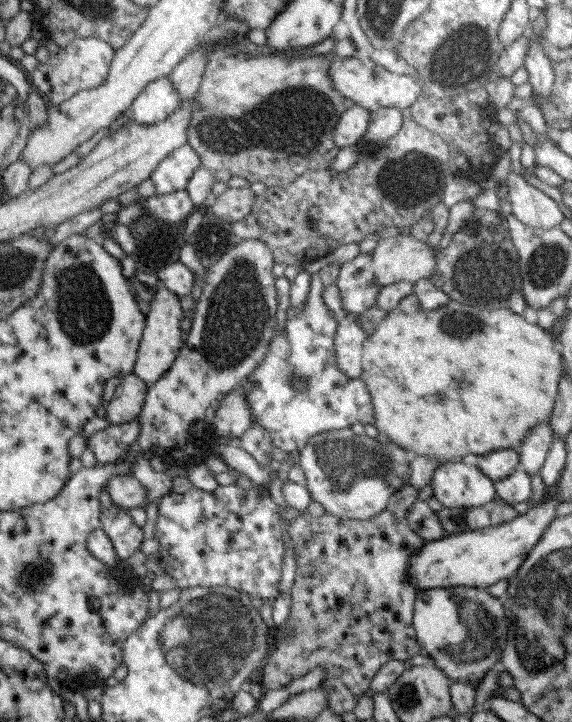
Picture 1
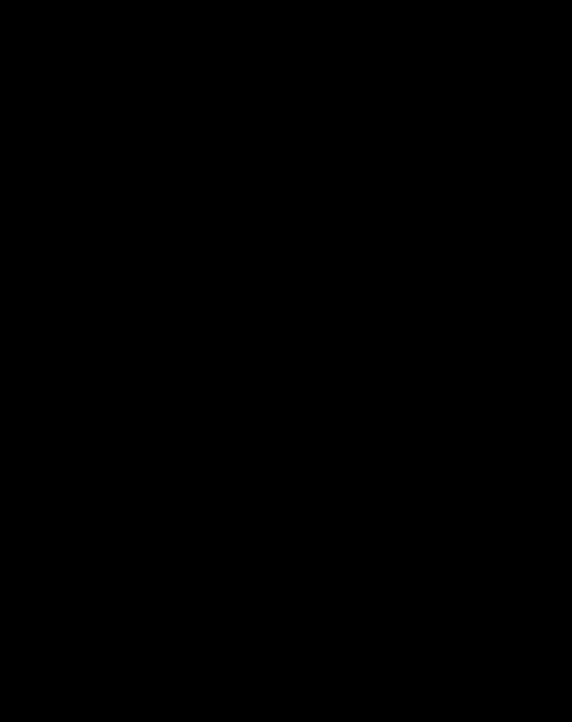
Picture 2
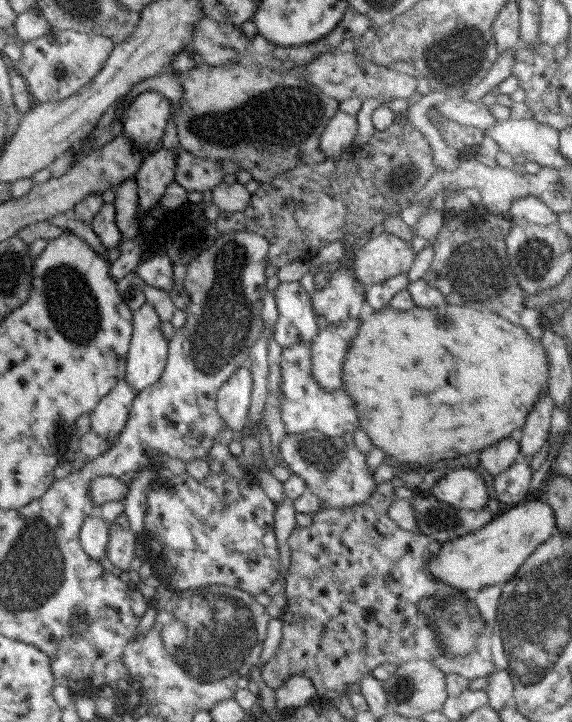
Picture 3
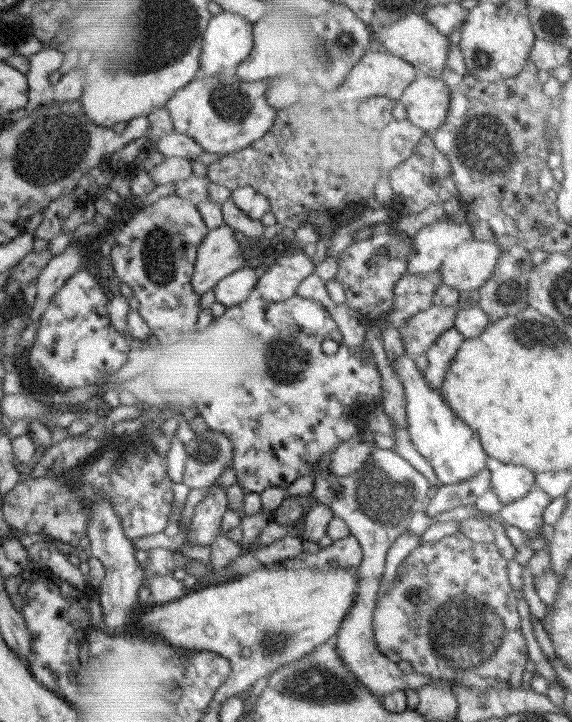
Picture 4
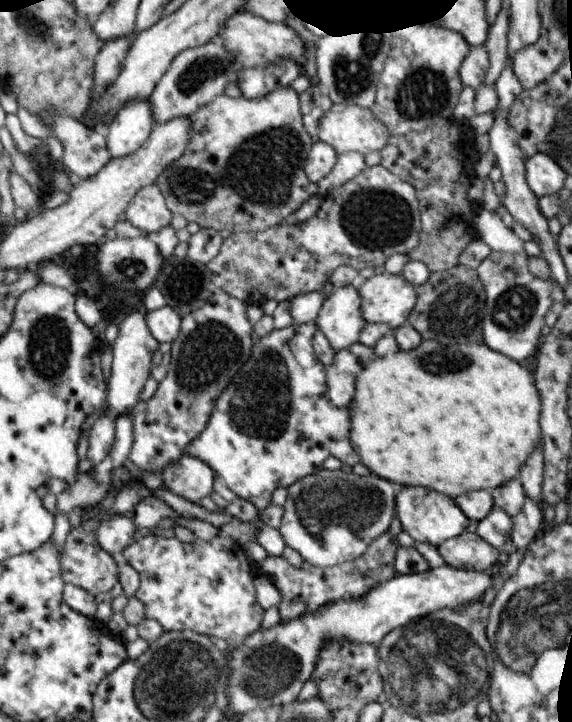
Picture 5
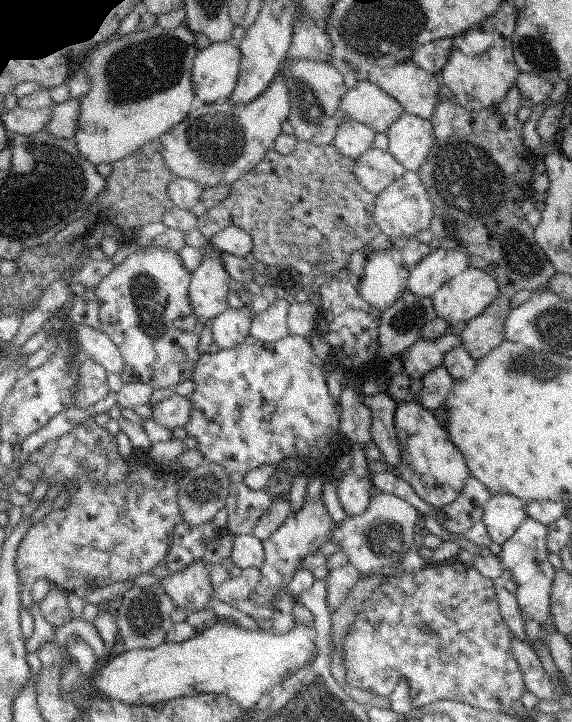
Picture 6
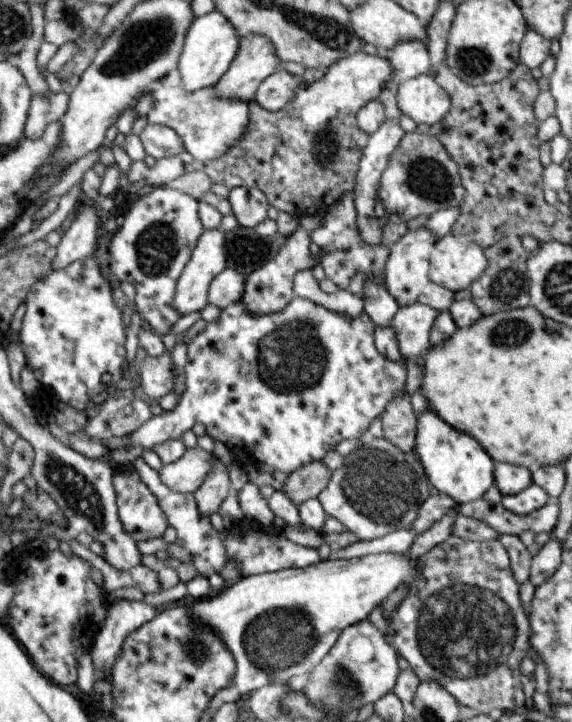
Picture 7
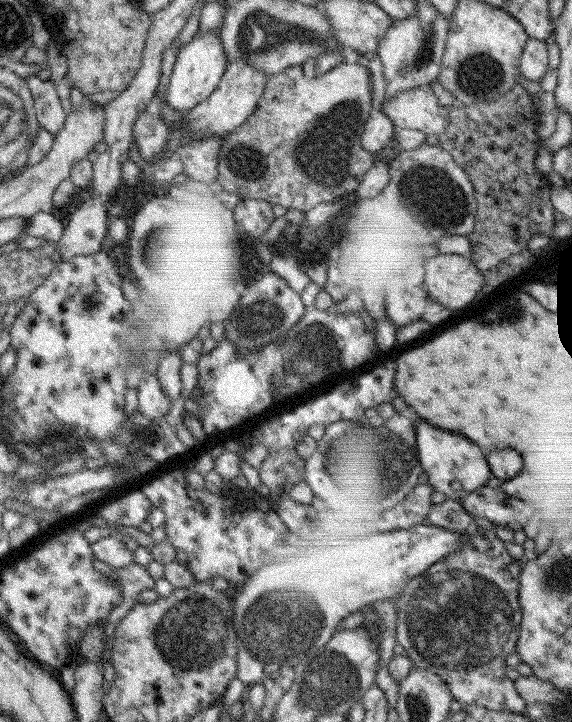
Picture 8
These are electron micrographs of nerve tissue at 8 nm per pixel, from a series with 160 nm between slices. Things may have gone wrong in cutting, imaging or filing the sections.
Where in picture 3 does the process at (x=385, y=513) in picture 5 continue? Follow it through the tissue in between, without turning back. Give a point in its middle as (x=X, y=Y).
(x=337, y=473)

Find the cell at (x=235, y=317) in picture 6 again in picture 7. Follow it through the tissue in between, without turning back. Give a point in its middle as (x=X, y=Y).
(x=227, y=289)

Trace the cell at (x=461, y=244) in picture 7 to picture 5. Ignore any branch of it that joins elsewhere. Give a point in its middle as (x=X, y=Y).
(x=390, y=299)

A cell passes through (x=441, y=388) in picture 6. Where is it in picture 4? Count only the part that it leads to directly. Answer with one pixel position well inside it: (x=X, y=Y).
(x=441, y=355)

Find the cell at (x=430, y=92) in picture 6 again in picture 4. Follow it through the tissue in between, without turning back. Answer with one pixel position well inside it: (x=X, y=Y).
(x=413, y=39)

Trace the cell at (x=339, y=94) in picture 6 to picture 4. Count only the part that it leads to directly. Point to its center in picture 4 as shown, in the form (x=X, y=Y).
(x=327, y=36)

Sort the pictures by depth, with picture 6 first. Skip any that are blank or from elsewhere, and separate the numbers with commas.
6, 4, 7, 8, 5, 1, 3

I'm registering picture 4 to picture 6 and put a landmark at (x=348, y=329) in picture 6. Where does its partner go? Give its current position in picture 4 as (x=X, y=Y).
(x=365, y=295)

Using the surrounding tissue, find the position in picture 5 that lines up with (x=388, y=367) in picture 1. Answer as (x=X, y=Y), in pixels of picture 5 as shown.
(x=353, y=405)

